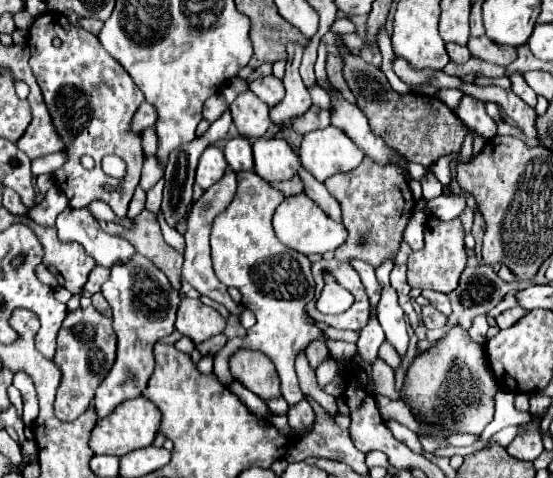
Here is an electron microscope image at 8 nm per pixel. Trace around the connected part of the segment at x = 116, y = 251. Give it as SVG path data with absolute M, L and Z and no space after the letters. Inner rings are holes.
M68 206L64 212L58 214L56 228L62 240L80 242L96 260L96 264L106 268L110 268L116 260L128 260L134 252L134 246L128 240L106 234L92 218L88 208L80 208L74 214L74 208Z

